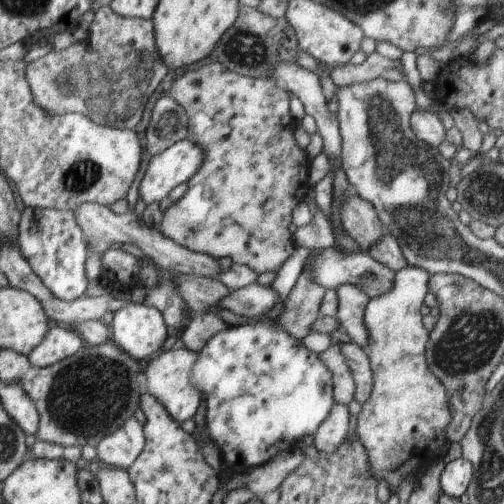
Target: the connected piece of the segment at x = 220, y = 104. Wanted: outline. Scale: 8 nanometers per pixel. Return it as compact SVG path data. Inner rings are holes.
M215 61L174 80L167 93L186 110L195 132L191 136L204 148L204 162L187 181L184 194L172 202L162 216L157 230L187 250L216 259L227 256L233 263L247 265L258 275L276 271L285 264L296 246L291 226L295 210L303 206L311 190L311 159L299 146L300 122L291 118L290 90L263 77L251 78L227 70Z

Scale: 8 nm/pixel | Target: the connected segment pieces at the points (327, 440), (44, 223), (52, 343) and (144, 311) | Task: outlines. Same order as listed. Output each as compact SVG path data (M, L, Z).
M334 403L333 408L327 413L323 422L312 434L312 446L317 451L329 453L341 444L352 432L352 417L347 406L341 403Z
M21 206L18 222L18 250L31 272L59 300L74 301L83 296L89 281L85 268L88 244L74 219L71 209L42 209Z
M61 324L50 328L50 332L43 337L42 342L28 354L29 361L35 367L54 365L67 357L79 353L81 338L71 332L69 328L61 328Z
M128 302L112 316L109 327L113 343L131 358L149 358L167 338L161 315L153 307Z

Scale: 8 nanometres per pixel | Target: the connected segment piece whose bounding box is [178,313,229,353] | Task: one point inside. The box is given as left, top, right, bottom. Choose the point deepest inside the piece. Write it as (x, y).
(202, 327)

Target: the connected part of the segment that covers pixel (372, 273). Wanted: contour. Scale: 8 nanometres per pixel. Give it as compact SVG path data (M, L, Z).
M328 247L327 249L320 250L315 257L309 254L308 258L304 261L304 269L309 269L313 280L325 290L337 288L337 286L345 283L354 284L367 295L368 299L389 292L394 284L394 271L389 270L382 263L371 258L369 254L361 252L342 255L335 251L334 248Z

